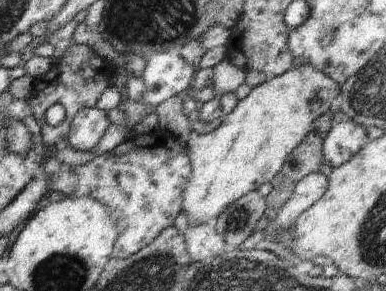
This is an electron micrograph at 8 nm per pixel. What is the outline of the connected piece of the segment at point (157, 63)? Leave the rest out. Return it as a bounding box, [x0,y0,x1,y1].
[140,51,196,107]

